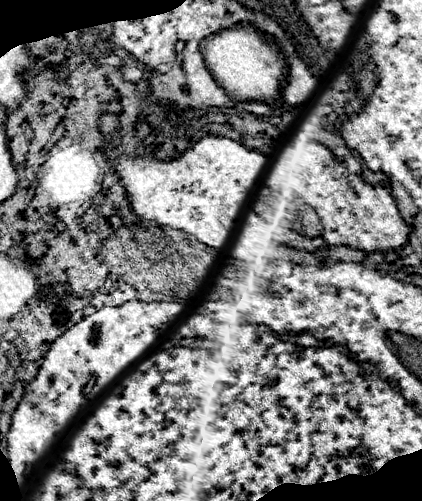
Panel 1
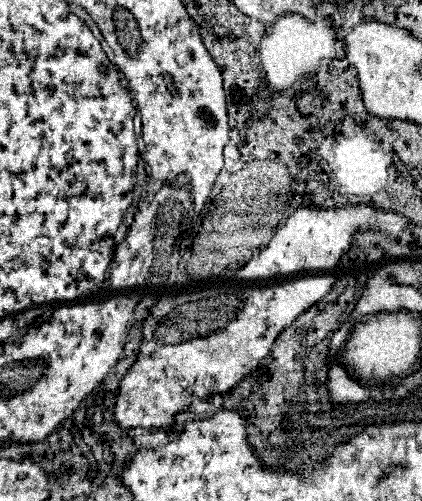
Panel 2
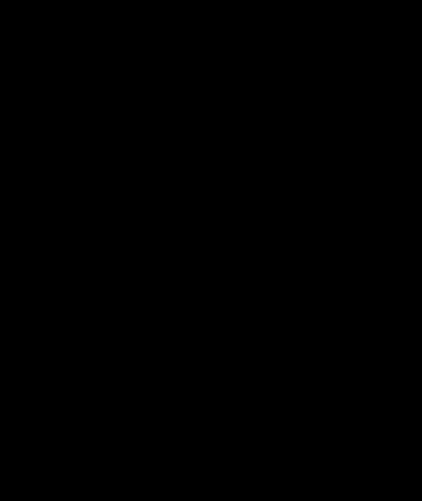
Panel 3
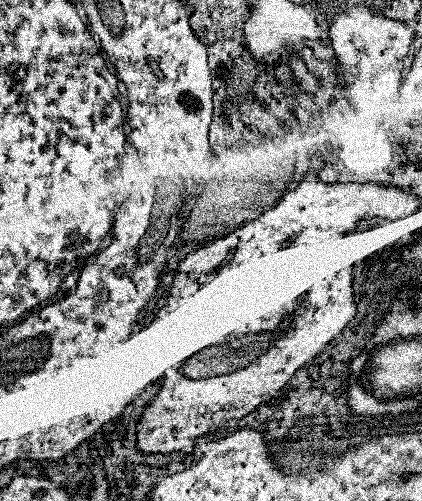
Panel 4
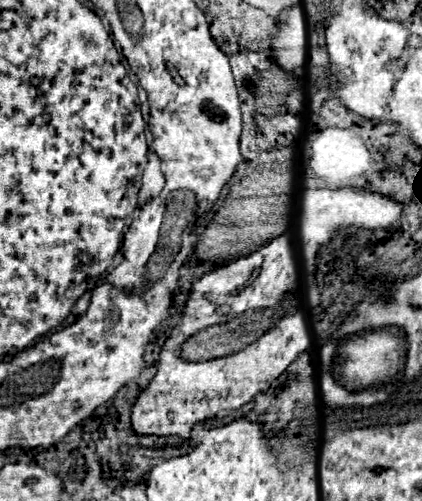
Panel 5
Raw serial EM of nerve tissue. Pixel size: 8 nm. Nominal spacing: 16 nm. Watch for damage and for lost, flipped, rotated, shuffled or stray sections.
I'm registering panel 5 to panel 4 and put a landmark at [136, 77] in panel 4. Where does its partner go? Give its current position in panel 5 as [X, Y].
[156, 84]

